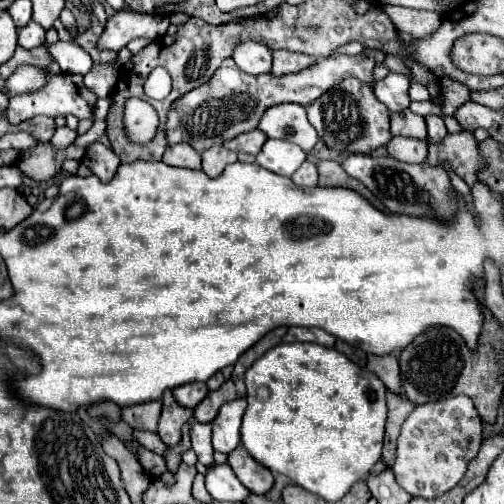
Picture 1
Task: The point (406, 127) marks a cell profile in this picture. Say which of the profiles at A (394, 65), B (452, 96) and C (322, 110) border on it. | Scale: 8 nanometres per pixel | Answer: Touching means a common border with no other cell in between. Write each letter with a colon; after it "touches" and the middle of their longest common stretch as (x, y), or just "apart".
A: apart
B: apart
C: touches (389, 126)

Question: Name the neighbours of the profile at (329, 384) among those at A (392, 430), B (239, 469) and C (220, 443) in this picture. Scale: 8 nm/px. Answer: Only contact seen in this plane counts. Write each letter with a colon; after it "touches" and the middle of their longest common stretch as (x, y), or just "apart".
A: touches (384, 423)
B: touches (257, 461)
C: touches (241, 420)

